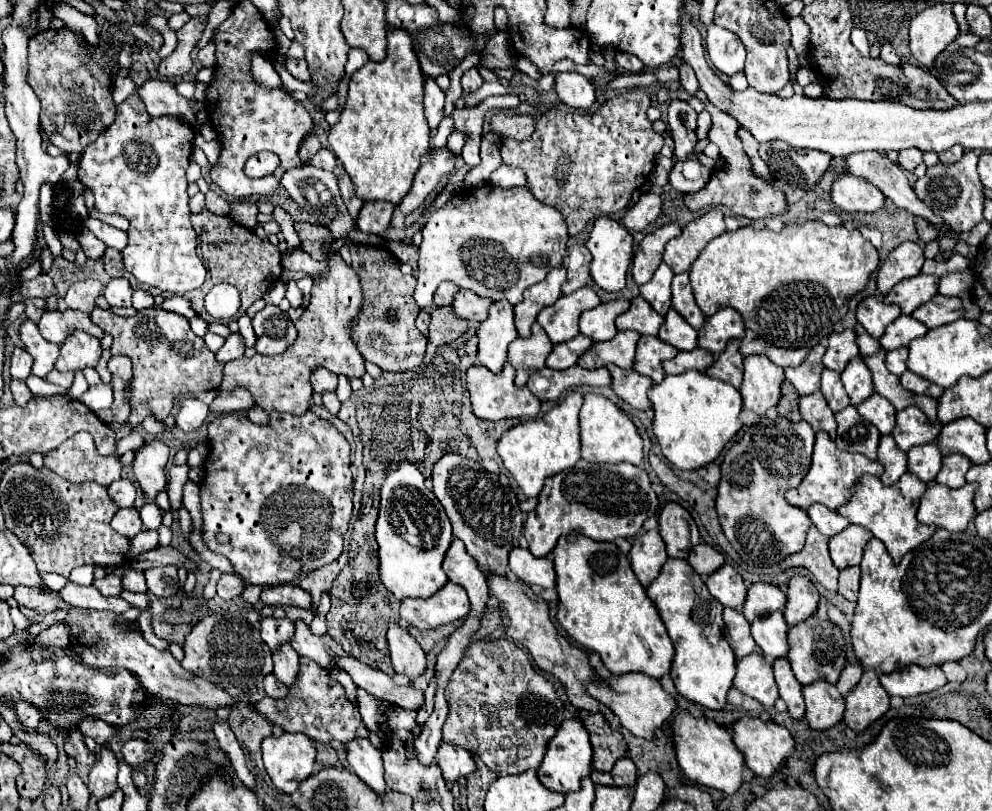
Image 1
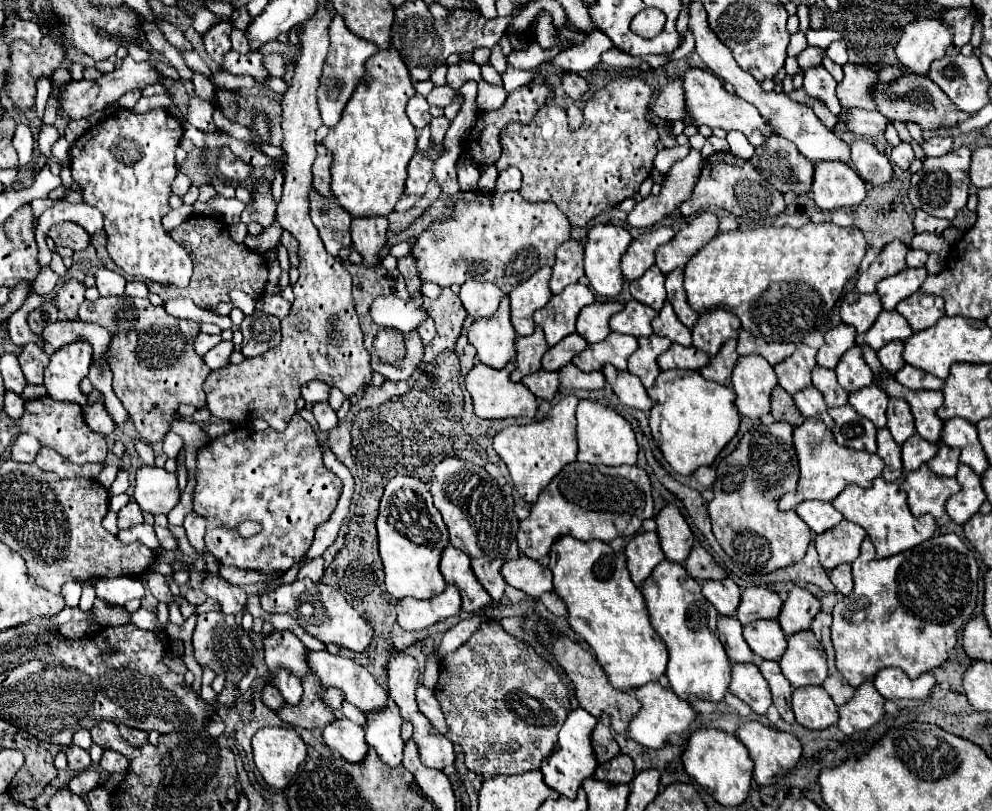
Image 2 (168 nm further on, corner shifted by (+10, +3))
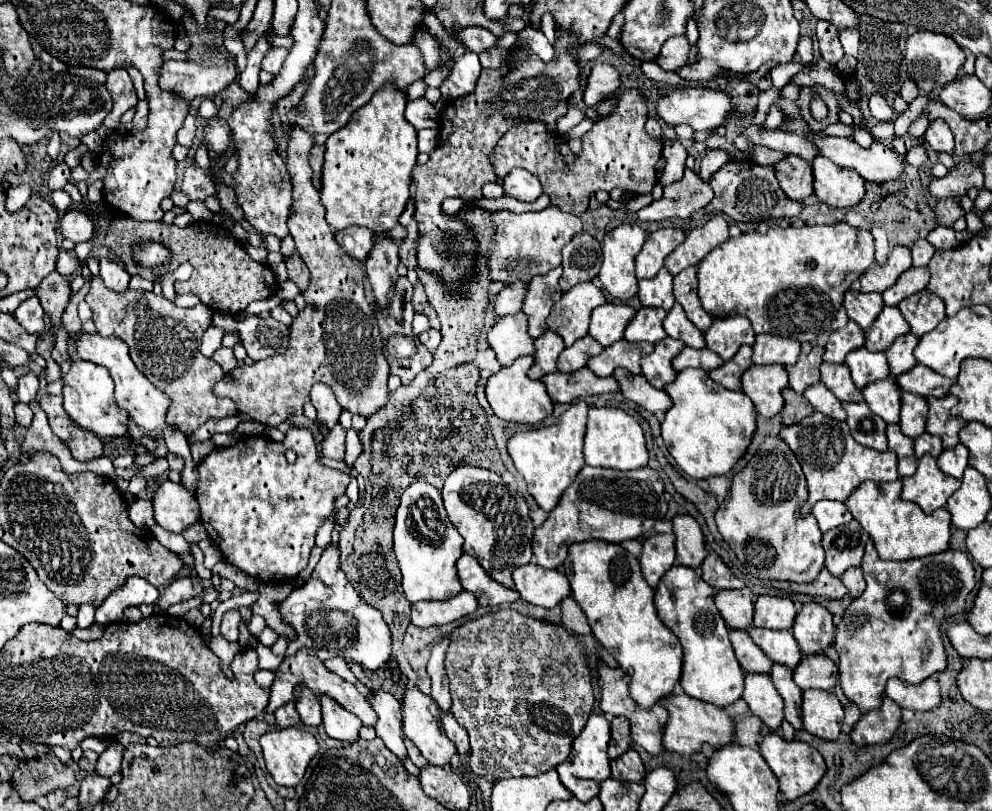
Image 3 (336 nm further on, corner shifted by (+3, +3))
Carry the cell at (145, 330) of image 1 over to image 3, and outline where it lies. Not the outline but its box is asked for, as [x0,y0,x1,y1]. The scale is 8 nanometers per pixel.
[85,277,237,435]

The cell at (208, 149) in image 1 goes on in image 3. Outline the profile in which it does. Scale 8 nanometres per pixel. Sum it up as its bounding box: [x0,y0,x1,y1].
[177,115,197,147]

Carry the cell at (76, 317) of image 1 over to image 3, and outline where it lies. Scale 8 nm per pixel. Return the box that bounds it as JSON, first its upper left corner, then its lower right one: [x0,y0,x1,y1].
[69,333,169,435]

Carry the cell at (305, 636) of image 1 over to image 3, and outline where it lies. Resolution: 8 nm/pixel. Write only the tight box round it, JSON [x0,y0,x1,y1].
[367,691,407,761]

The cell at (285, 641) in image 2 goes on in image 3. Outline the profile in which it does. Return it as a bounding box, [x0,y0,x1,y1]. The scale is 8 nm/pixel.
[267,649,377,725]

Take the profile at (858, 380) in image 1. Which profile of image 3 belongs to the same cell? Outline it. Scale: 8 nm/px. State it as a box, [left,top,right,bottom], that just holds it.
[845,347,889,389]

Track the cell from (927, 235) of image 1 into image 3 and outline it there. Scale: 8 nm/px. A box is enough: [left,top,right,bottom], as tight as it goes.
[933,199,965,227]

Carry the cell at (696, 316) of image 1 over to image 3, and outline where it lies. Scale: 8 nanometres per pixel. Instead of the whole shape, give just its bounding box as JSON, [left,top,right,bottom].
[673,267,711,331]

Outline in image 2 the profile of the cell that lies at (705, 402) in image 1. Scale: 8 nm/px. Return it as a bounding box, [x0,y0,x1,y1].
[648,371,740,475]

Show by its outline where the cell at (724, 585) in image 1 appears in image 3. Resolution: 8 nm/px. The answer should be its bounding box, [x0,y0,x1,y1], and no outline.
[715,587,753,631]

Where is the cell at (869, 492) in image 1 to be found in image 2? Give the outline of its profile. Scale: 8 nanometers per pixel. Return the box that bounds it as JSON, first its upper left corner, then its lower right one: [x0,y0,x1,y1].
[832,477,936,559]

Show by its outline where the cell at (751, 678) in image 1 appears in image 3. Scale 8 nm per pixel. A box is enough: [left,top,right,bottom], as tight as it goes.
[743,673,783,731]

